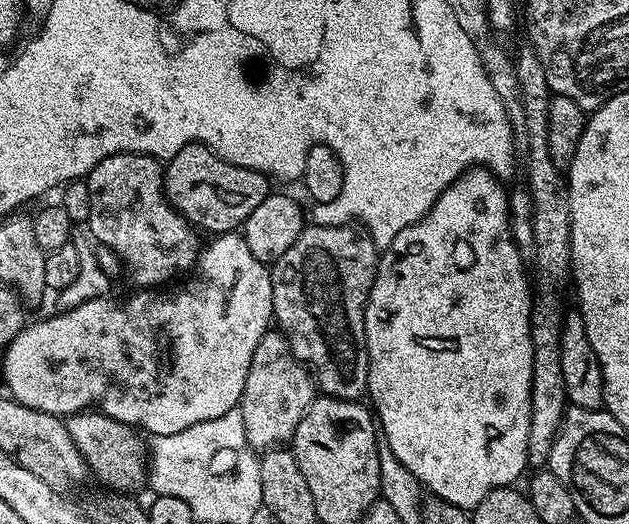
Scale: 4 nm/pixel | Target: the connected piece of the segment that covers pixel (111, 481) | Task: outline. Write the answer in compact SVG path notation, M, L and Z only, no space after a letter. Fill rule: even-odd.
M96 410L70 415L65 423L75 446L87 462L90 473L115 489L112 491L127 494L135 492L131 490L146 483L149 472L147 446L134 435L136 433L129 426Z

